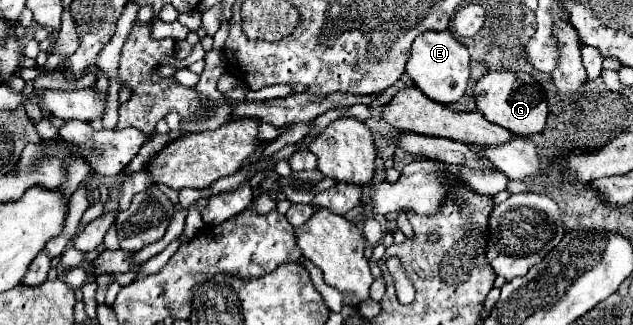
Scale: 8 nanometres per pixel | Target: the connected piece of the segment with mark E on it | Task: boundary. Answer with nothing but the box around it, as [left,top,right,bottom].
[405,31,471,105]

